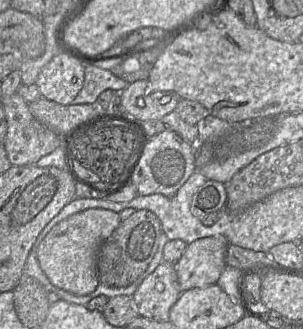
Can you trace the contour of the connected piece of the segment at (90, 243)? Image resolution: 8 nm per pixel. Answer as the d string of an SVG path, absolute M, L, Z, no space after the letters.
M88 209L60 221L40 242L39 265L52 285L75 295L88 295L100 284L97 255L102 243L121 222L120 215L108 209Z

